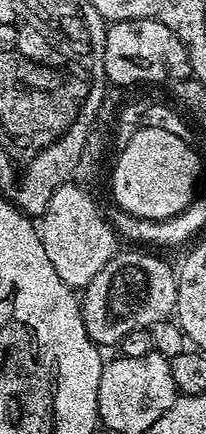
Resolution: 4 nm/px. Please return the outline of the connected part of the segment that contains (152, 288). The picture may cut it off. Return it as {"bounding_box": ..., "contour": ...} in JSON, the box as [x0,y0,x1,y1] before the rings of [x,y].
{"bounding_box":[79,251,176,346],"contour":[[[117,251],[83,287],[79,297],[86,334],[97,346],[116,346],[123,336],[130,334],[130,330],[149,329],[152,324],[169,319],[176,311],[176,277],[173,265],[171,268],[156,256]]]}

